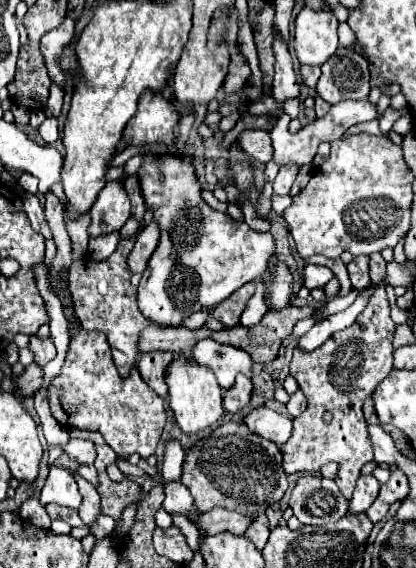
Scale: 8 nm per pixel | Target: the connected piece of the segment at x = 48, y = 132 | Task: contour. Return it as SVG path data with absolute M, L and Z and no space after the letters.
M46 118L42 122L42 126L38 128L38 132L40 132L44 142L48 142L48 144L56 142L58 140L58 120L56 118Z

